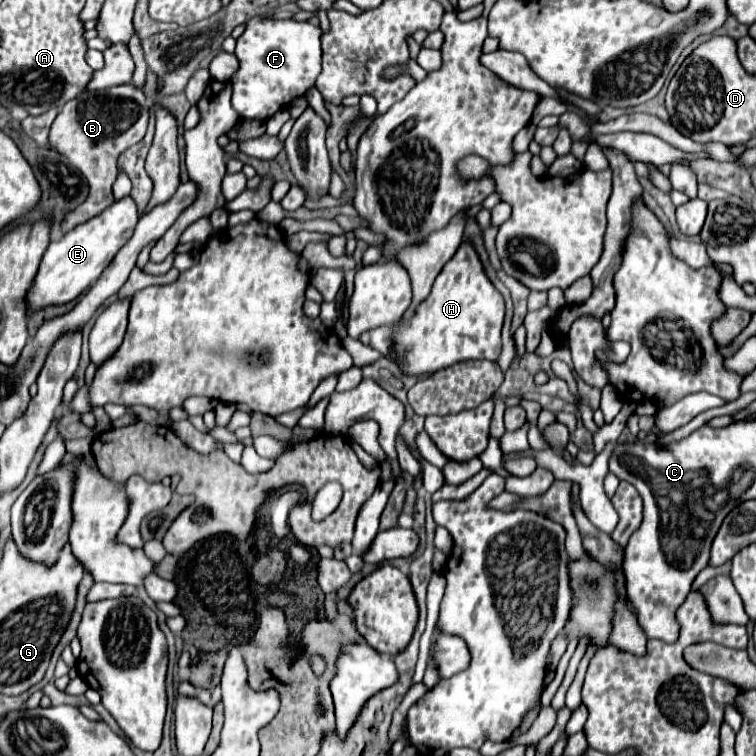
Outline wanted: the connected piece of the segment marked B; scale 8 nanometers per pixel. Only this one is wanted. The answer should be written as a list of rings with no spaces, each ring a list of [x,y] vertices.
[[[132,83],[116,85],[110,89],[84,91],[62,107],[50,129],[50,145],[58,149],[58,153],[68,157],[70,163],[78,167],[90,183],[90,193],[86,201],[78,205],[78,209],[66,213],[66,217],[62,219],[62,233],[68,233],[80,223],[86,223],[88,219],[96,217],[98,213],[102,213],[102,209],[114,203],[112,183],[118,177],[118,155],[130,145],[142,141],[148,127],[148,117],[150,99],[144,95],[142,89],[134,87]]]

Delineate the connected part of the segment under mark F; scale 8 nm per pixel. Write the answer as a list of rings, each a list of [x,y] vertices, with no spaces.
[[[254,17],[246,23],[244,33],[236,41],[238,71],[230,77],[232,107],[244,119],[266,121],[276,111],[290,105],[292,99],[302,97],[320,75],[322,31],[318,25],[294,19]]]

